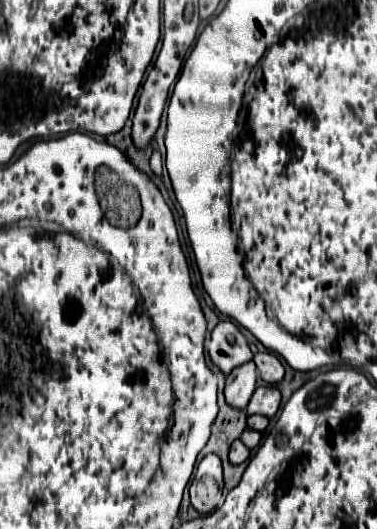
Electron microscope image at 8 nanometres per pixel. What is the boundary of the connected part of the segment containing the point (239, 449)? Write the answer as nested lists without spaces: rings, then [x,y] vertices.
[[[236,439],[236,441],[232,443],[232,447],[230,447],[228,459],[230,459],[232,465],[240,465],[240,463],[244,463],[244,461],[248,459],[248,455],[250,455],[250,451],[246,449],[246,445],[244,445],[240,439]]]

